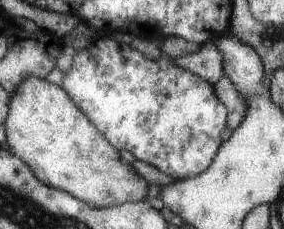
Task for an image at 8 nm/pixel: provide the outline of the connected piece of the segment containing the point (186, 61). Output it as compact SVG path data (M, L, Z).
M205 41L200 45L197 52L181 55L172 59L181 69L195 73L197 77L204 78L205 81L215 84L222 77L223 62L221 61L220 51L211 43Z

